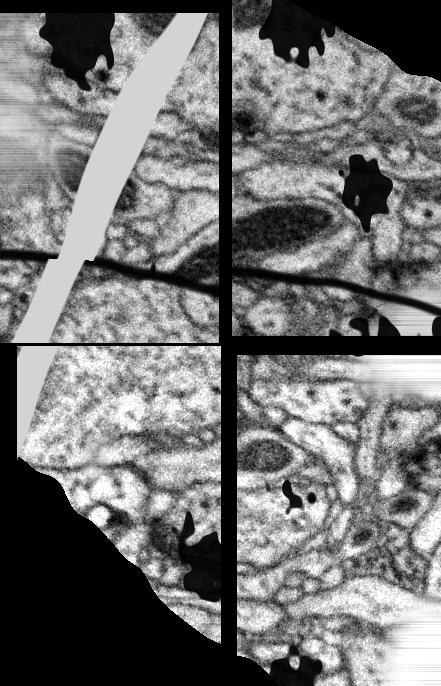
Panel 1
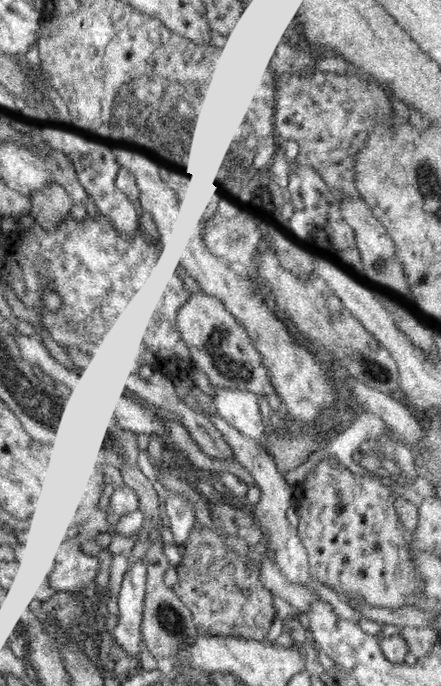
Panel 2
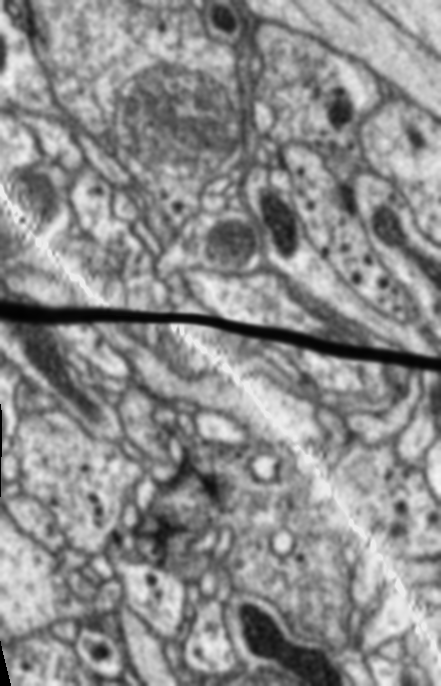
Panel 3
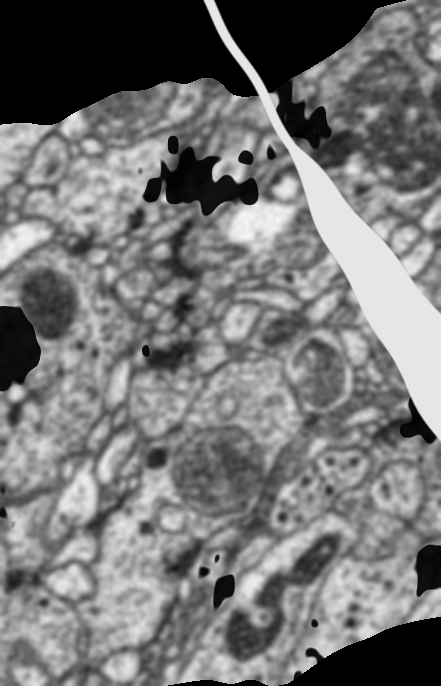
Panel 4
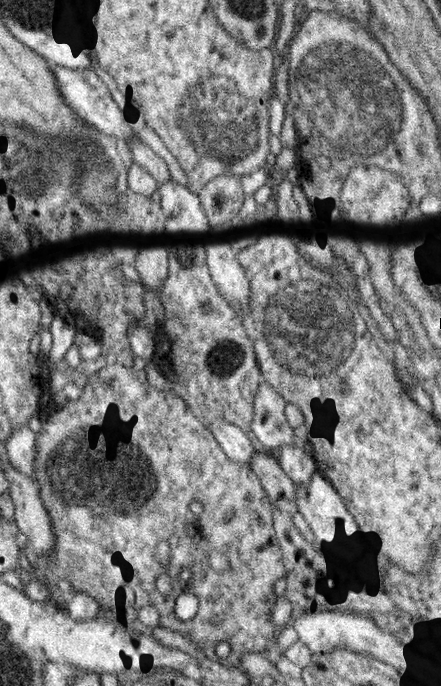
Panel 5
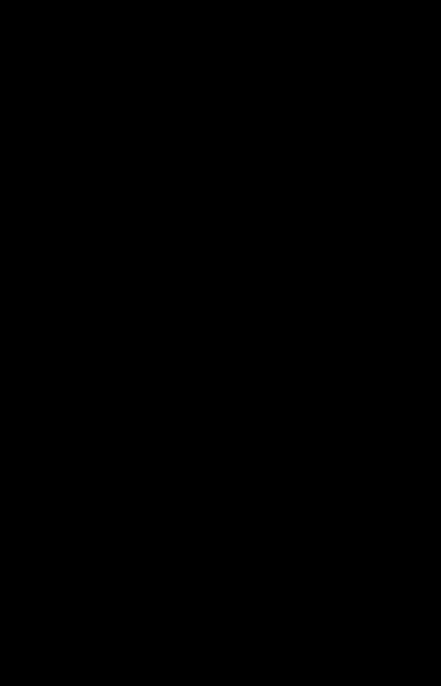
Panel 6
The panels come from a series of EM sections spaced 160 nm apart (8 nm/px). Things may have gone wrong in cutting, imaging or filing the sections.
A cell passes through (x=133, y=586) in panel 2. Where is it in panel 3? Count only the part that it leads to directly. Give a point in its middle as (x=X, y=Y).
(x=208, y=651)

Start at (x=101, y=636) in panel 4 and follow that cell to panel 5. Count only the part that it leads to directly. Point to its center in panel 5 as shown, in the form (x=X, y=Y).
(x=396, y=469)

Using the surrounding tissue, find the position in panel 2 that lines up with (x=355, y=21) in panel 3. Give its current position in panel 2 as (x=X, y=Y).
(x=397, y=76)

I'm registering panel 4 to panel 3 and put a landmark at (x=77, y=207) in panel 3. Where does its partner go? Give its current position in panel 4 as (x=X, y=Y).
(x=405, y=200)

